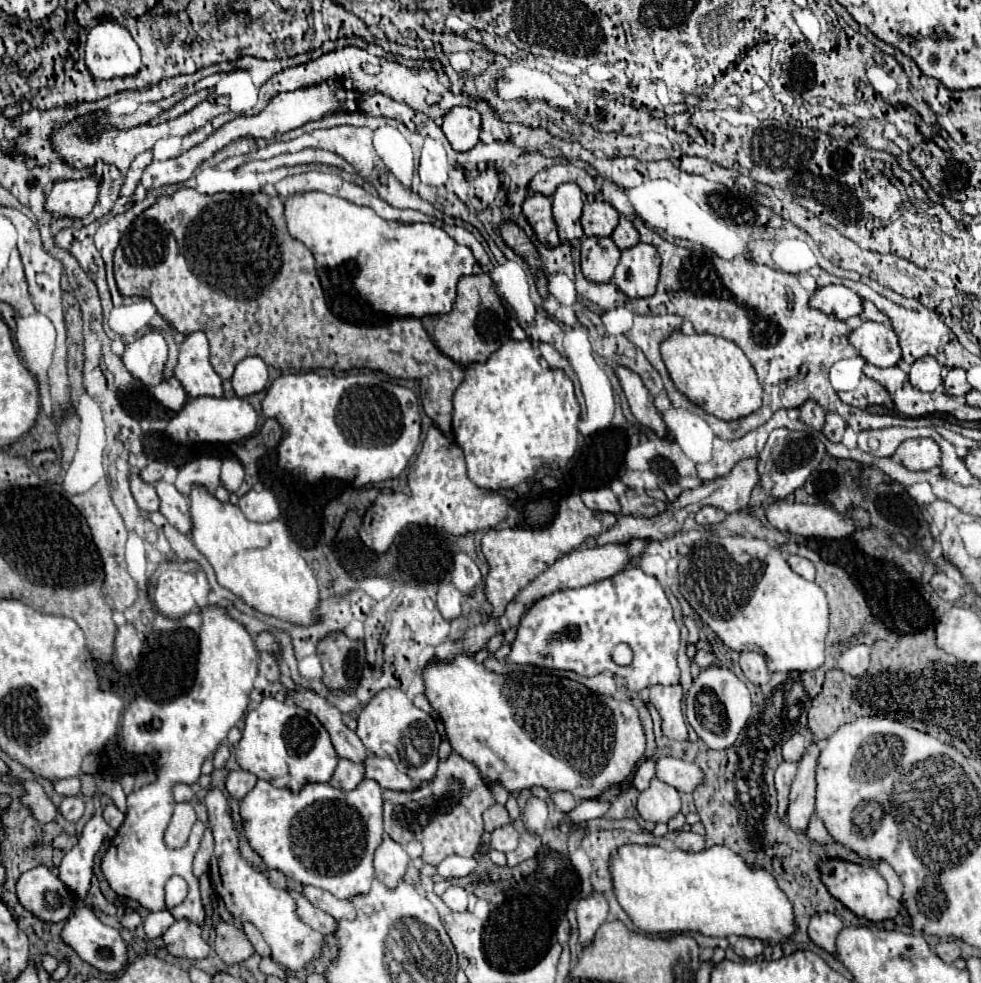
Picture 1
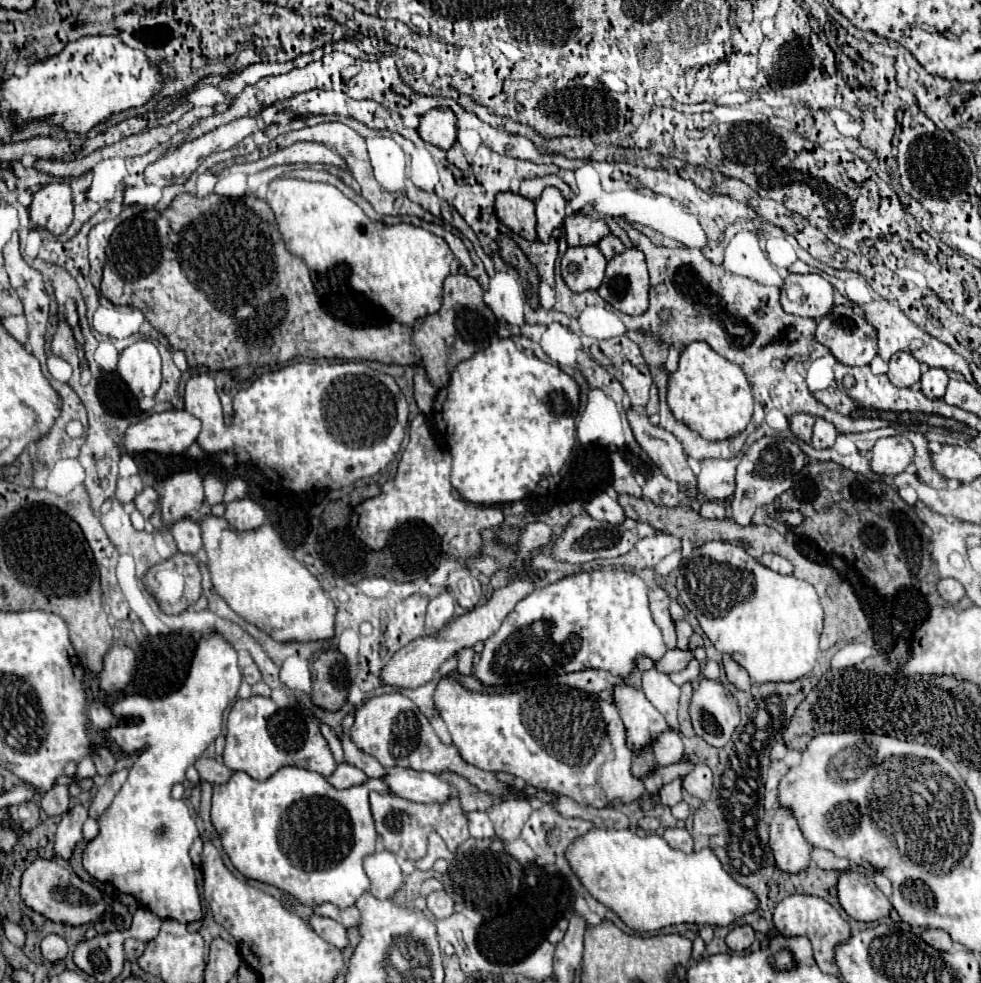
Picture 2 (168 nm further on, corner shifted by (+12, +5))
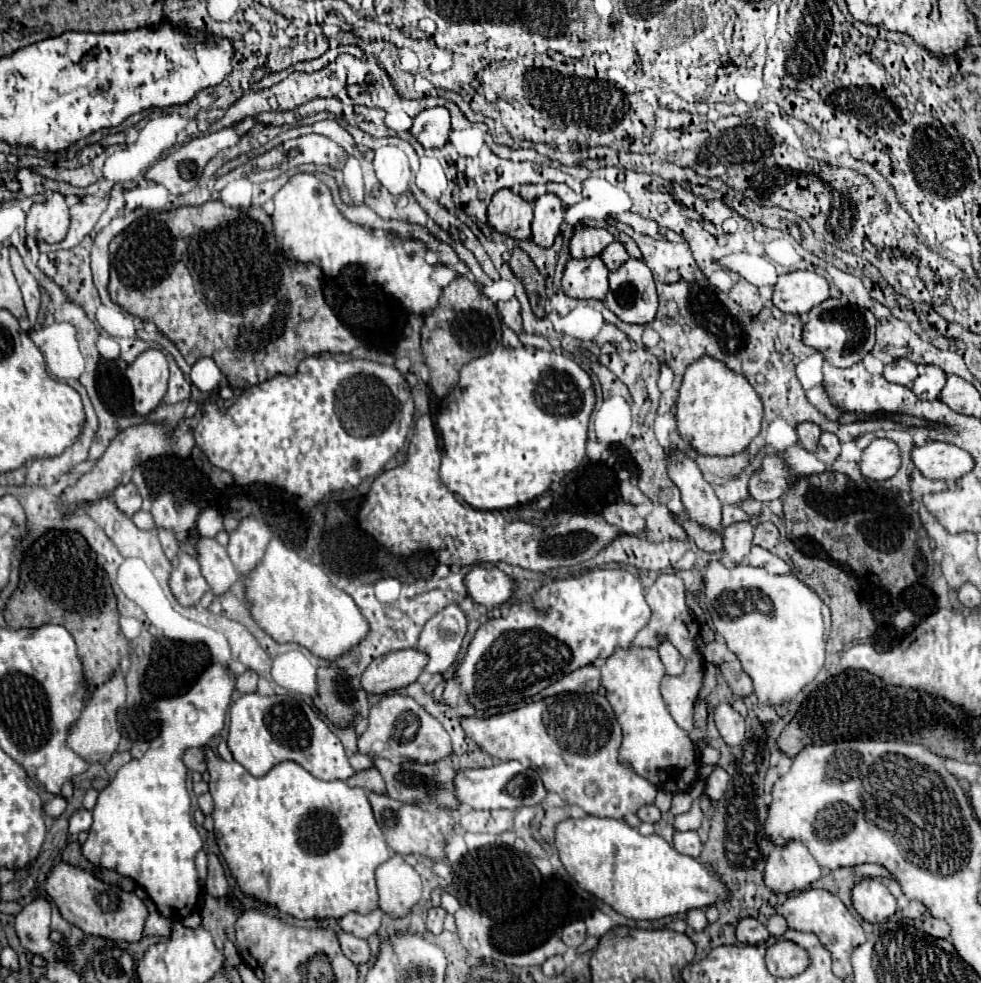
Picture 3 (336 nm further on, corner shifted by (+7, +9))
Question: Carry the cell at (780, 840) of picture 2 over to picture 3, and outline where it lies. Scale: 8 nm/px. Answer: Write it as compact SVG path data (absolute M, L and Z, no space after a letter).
M791 841L785 847L775 847L763 869L763 881L773 893L803 891L821 877L817 861L813 861L809 849L799 841Z

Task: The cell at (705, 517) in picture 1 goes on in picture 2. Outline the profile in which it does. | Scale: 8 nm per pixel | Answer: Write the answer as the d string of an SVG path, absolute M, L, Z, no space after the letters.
M716 501L702 503L702 507L700 507L698 513L702 517L706 517L706 519L724 519L724 507L720 503L716 503Z

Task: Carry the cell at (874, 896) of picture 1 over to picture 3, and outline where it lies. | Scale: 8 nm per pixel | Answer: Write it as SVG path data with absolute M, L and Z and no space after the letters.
M865 879L853 887L853 907L867 923L881 923L897 911L895 897L879 879Z

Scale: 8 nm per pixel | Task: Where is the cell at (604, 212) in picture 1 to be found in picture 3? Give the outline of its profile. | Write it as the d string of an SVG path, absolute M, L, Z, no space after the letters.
M579 227L573 233L569 253L573 259L587 259L587 257L597 257L601 251L611 245L615 237L607 229L589 229L589 227Z

